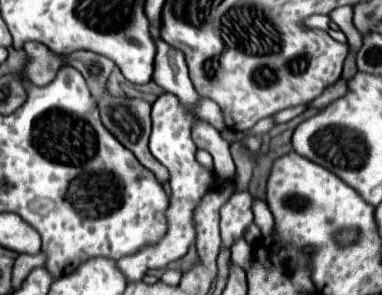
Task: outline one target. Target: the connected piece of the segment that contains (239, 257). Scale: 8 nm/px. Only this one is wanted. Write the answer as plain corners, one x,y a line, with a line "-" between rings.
241,239
241,241
237,241
237,243
233,245
233,249
231,249
231,261
233,261
235,265
243,267
243,271
245,271
245,269
249,267
251,253
253,253
251,245
249,245
245,239

